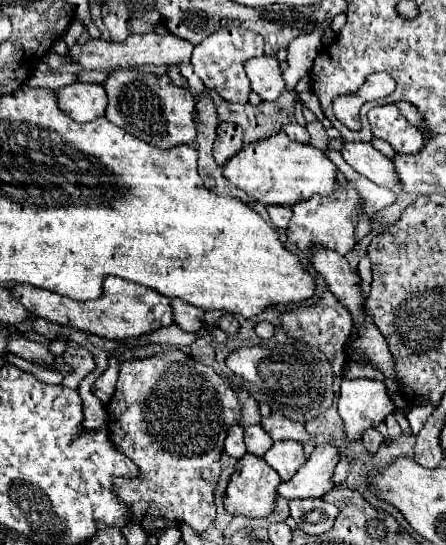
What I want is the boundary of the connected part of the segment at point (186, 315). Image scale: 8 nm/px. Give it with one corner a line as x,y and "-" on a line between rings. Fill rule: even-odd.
172,299
172,309
174,309
174,323
190,333
196,333
204,325
204,309
192,307
190,303
184,303
180,299

